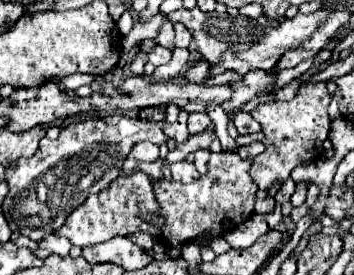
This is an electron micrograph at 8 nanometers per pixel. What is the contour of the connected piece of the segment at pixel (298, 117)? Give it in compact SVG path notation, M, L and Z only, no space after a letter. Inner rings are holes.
M310 83L300 85L294 99L260 103L250 113L264 131L262 143L266 147L262 155L254 157L254 163L250 167L250 175L256 181L258 189L270 189L274 181L286 181L296 165L322 157L322 143L330 131L330 119L326 111L330 101L332 97L328 95L326 83Z

